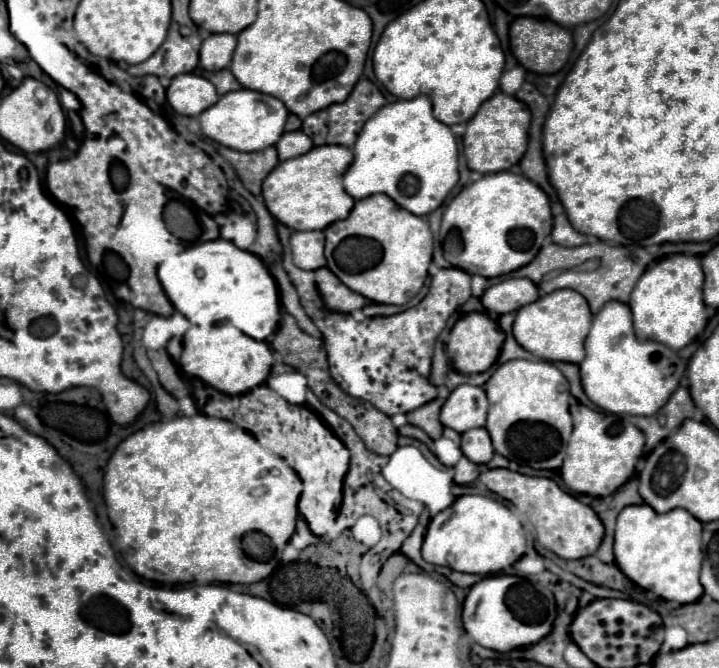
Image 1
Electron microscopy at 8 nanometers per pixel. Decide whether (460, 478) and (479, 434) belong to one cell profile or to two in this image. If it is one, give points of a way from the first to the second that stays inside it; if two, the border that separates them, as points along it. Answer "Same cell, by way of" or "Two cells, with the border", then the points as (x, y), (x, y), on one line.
Two cells, with the border (464, 455), (469, 460), (471, 460), (471, 462), (475, 462), (475, 464), (478, 464), (483, 467)

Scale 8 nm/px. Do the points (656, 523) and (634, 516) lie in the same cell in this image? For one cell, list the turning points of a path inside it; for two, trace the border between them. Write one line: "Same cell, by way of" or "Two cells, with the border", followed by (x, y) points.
Same cell, by way of (653, 526)

